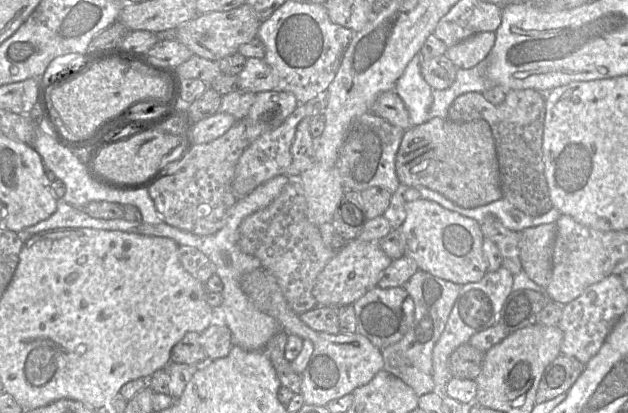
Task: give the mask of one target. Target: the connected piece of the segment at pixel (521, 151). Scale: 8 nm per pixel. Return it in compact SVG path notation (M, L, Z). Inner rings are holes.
M535 89L509 90L499 105L488 102L481 93L468 92L458 96L448 110L447 118L454 122L484 120L490 126L495 142L502 197L514 207L527 215L538 216L548 212L552 207L543 163L543 129L545 118L545 94Z

